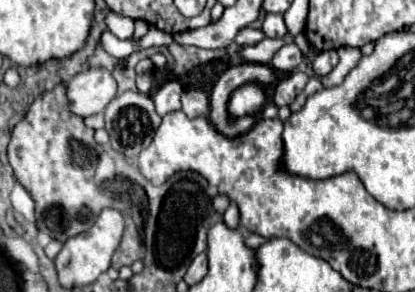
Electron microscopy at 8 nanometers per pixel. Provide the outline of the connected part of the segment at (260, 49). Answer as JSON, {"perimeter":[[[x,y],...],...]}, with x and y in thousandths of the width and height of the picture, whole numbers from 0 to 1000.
{"perimeter":[[[699,113],[689,127],[680,127],[680,134],[636,134],[612,161],[583,161],[578,195],[588,209],[602,209],[602,216],[636,216],[641,223],[641,216],[655,209],[665,175],[675,161],[694,154],[694,147],[708,147],[708,120],[699,120]]]}

